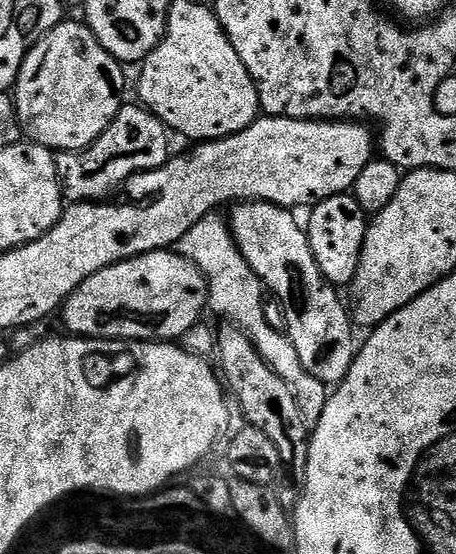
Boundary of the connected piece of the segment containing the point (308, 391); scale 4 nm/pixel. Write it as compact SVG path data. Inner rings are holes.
M218 213L208 214L200 221L196 221L196 225L190 230L189 238L194 239L194 252L192 252L194 264L206 274L208 295L213 306L215 303L220 314L227 315L230 318L227 320L233 321L254 340L258 352L264 357L268 366L294 391L296 405L307 427L312 429L320 421L320 413L324 413L324 405L328 398L327 384L312 377L312 373L308 373L308 369L300 365L300 356L296 353L296 345L292 345L289 334L270 327L265 313L262 312L262 295L264 296L262 280L239 251L238 242L234 240L234 232L231 231L229 222L220 216Z

